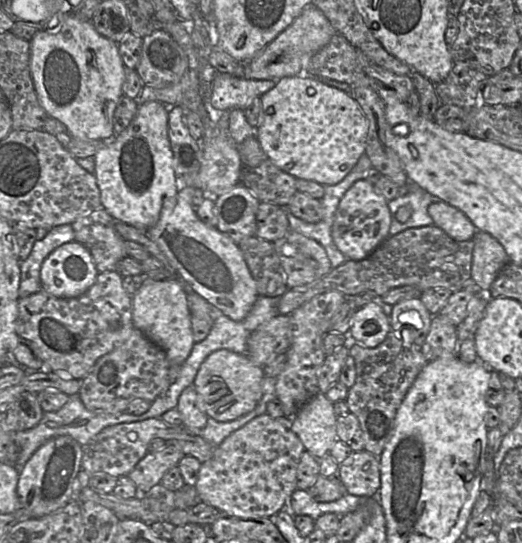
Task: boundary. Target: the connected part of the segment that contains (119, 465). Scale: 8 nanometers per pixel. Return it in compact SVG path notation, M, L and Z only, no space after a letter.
M149 418L138 422L108 426L82 446L81 469L90 475L104 472L116 478L126 476L148 453L148 444L153 439L171 441L177 439L178 434L186 433L189 432L184 426L170 425L161 418Z

